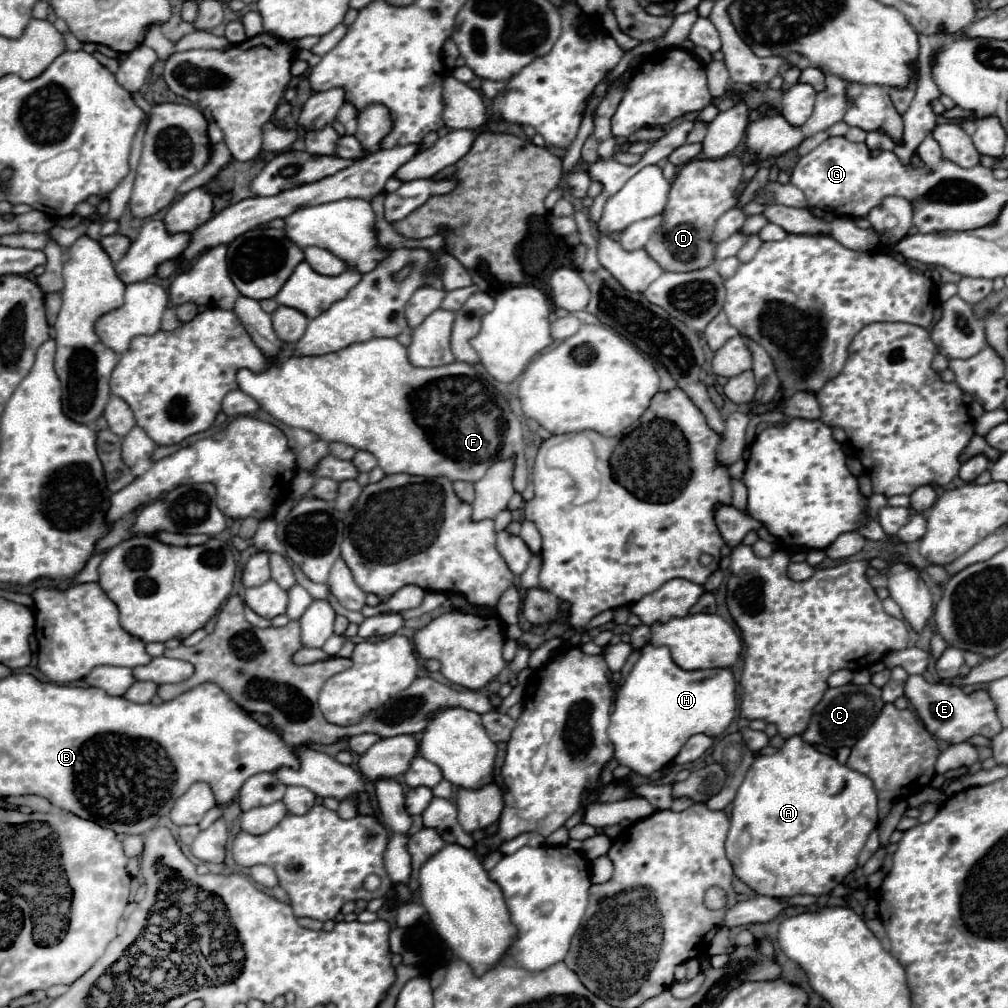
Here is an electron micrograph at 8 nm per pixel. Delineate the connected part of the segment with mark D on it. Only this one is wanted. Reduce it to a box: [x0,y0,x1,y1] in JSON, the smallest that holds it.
[645,155,743,273]

